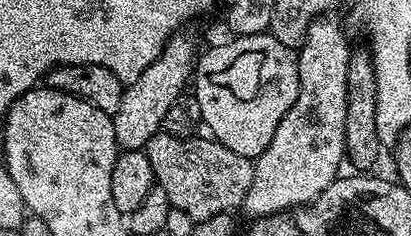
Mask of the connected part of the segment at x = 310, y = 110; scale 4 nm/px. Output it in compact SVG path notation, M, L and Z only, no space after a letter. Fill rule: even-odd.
M318 19L313 22L313 26L309 28L309 33L305 36L305 44L301 46L299 52L296 54L297 59L297 70L299 71L299 95L295 99L295 103L291 107L291 111L287 111L287 115L283 115L283 119L279 123L279 127L275 127L275 135L271 139L271 143L266 147L266 149L258 155L255 159L255 164L253 166L253 182L251 183L251 191L247 191L247 195L245 196L245 203L243 206L244 212L250 213L250 218L256 219L259 217L272 217L275 213L284 213L286 211L292 210L294 207L304 207L309 204L309 202L315 200L319 194L321 194L331 182L337 180L339 176L339 170L337 168L340 167L341 161L343 165L343 158L345 157L345 124L347 123L347 67L349 66L349 56L351 54L351 46L349 47L349 41L345 38L345 33L340 29L339 26L336 25L335 22L329 21L333 19Z

